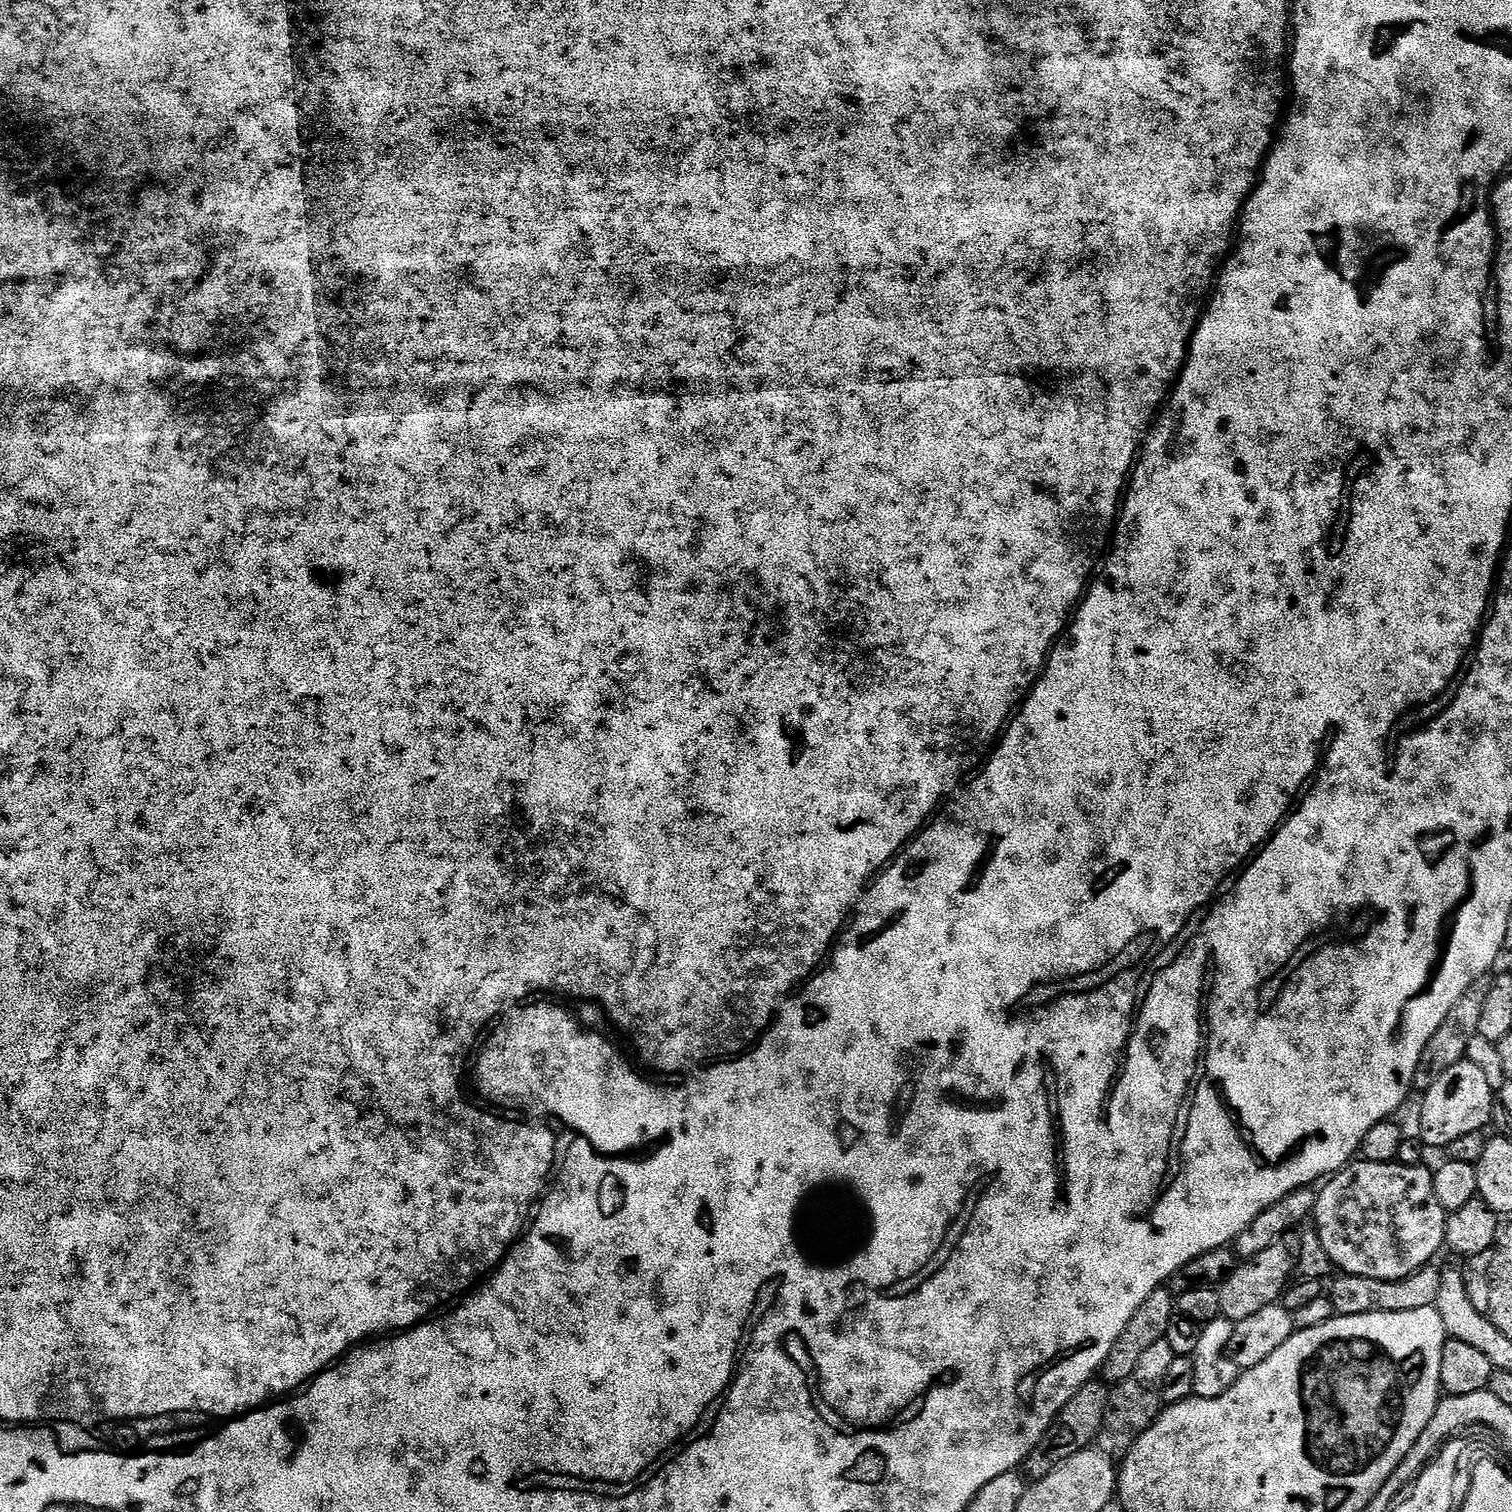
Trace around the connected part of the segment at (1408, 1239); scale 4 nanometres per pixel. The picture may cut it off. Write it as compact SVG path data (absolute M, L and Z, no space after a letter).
M1360 1158L1345 1164L1323 1185L1324 1189L1319 1189L1314 1213L1314 1231L1318 1234L1322 1250L1326 1250L1333 1269L1339 1270L1345 1276L1401 1280L1414 1274L1419 1268L1433 1263L1436 1251L1444 1248L1449 1213L1445 1212L1434 1194L1433 1169L1424 1167L1420 1164L1399 1162L1379 1164Z

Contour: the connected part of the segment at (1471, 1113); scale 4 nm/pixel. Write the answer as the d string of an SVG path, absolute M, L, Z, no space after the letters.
M1466 1058L1459 1060L1457 1064L1450 1066L1450 1070L1446 1070L1446 1074L1442 1074L1442 1078L1434 1082L1434 1086L1430 1086L1427 1092L1423 1093L1419 1139L1429 1149L1432 1147L1443 1150L1447 1144L1466 1134L1484 1132L1492 1124L1493 1099L1494 1084L1487 1074L1474 1066L1474 1062Z

